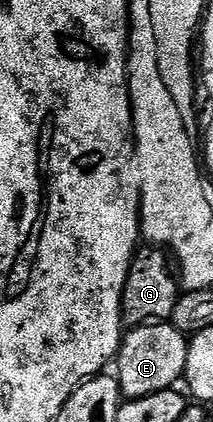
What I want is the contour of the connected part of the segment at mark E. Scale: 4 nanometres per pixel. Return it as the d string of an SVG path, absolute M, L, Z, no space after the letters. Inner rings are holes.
M169 321L144 323L142 327L130 328L119 346L117 378L119 390L128 400L144 399L162 391L172 390L175 383L187 374L188 336L178 331Z

